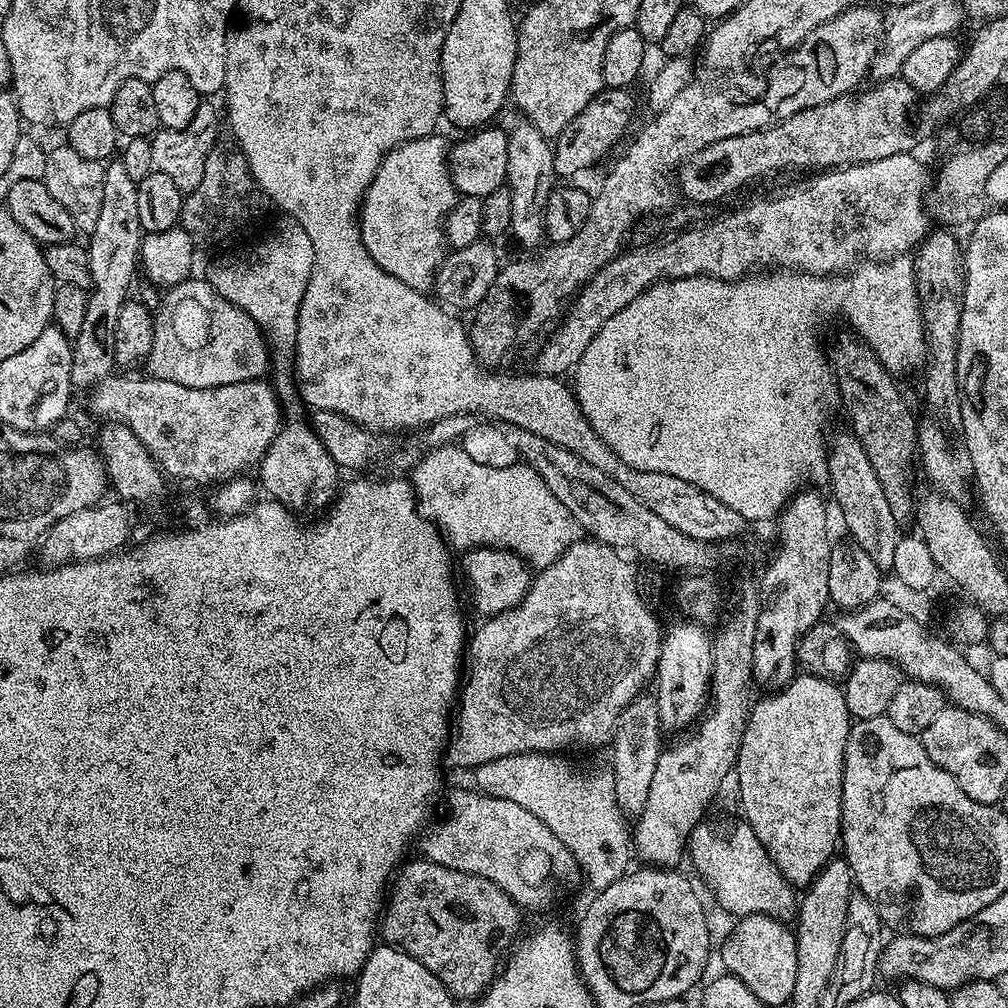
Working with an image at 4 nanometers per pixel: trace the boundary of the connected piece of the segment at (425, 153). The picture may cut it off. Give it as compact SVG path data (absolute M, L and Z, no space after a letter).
M440 134L405 140L393 152L386 154L360 206L360 233L366 250L370 250L370 258L374 258L374 262L378 262L378 266L382 266L386 274L398 278L398 282L406 282L406 286L422 293L427 293L433 287L436 272L444 262L444 219L458 201L456 187L448 172L449 151L449 141L444 141Z

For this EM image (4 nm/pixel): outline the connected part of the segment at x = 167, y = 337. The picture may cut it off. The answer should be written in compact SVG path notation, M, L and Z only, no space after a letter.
M189 278L183 280L180 284L171 285L167 289L168 292L164 296L164 301L160 304L160 309L155 309L153 322L153 345L150 346L150 352L146 359L148 366L147 375L154 380L165 380L166 382L178 382L182 386L190 386L191 388L217 388L218 386L230 386L238 382L250 382L267 377L270 372L270 349L268 341L264 339L264 333L260 331L260 327L254 322L254 318L250 318L250 314L246 314L242 310L238 310L238 306L234 306L230 302L226 302L226 298L222 298L222 294L218 294L212 289L212 285L207 279Z

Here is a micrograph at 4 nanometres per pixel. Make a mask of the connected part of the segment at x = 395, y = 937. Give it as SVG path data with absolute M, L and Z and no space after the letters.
M417 858L409 859L395 873L386 896L386 903L378 921L378 936L391 948L410 954L457 1001L475 1001L484 995L492 981L496 979L510 949L517 943L516 931L520 928L521 909L501 888L494 886L490 878L478 878L478 874L466 874L462 870L450 870L450 866L442 866L433 860Z

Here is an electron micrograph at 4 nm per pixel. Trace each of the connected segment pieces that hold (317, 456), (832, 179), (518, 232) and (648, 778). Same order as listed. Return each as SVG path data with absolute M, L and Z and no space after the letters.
M285 423L281 427L278 439L268 447L266 454L260 459L258 471L260 471L259 487L263 491L265 488L268 491L265 493L271 499L295 509L297 513L303 514L308 504L328 506L337 499L336 463L334 458L330 458L326 446L322 446L322 442L316 437L316 429L311 423Z
M904 152L891 155L889 158L872 160L866 164L850 164L837 167L835 170L824 170L813 175L816 177L809 184L804 184L801 188L794 189L793 192L784 192L781 196L770 197L769 200L756 200L753 204L748 204L745 208L740 208L737 212L732 212L729 216L714 221L713 224L704 224L701 228L692 228L689 232L684 232L681 236L666 241L665 244L648 244L645 248L634 248L630 252L628 252L629 250L621 251L616 259L611 260L593 280L589 280L576 293L571 301L571 304L573 303L572 309L569 310L568 317L565 318L564 325L560 328L560 333L537 354L535 371L557 378L563 377L565 375L563 372L571 373L582 358L582 354L586 352L586 346L590 346L590 342L594 342L594 334L598 334L598 330L602 330L602 326L606 326L606 322L610 322L610 318L614 318L614 314L618 314L618 310L630 306L630 302L634 302L634 298L638 298L644 291L654 284L659 284L662 280L681 280L687 276L713 276L719 280L742 280L757 270L768 270L764 268L796 268L792 270L800 274L807 274L812 278L827 278L833 274L844 274L855 269L864 259L872 262L884 262L905 255L907 253L905 252L906 248L917 247L927 231L922 208L924 206L924 187L930 182L930 172L915 156L913 153Z
M519 122L508 132L508 161L506 187L512 199L512 226L510 236L513 236L524 248L539 249L545 243L544 207L552 197L554 185L558 180L554 170L554 148L549 137L544 136L533 124Z
M641 694L632 700L630 706L619 715L616 730L613 732L612 777L615 782L615 796L621 812L629 817L639 817L649 797L657 760L664 748L663 731L658 718L655 697Z

